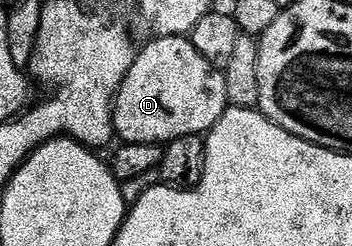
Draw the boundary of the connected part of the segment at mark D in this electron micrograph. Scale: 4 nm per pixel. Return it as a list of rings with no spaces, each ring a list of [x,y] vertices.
[[[163,35],[150,38],[150,40],[150,43],[146,47],[142,46],[138,50],[135,61],[127,73],[127,77],[123,77],[121,88],[117,91],[117,98],[113,101],[113,129],[116,138],[121,143],[160,143],[164,145],[175,141],[179,137],[187,137],[188,135],[204,136],[223,117],[223,113],[230,106],[230,101],[227,97],[227,81],[225,80],[224,70],[218,64],[207,61],[207,57],[203,57],[203,53],[199,53],[199,49],[195,49],[193,42],[184,35]]]

